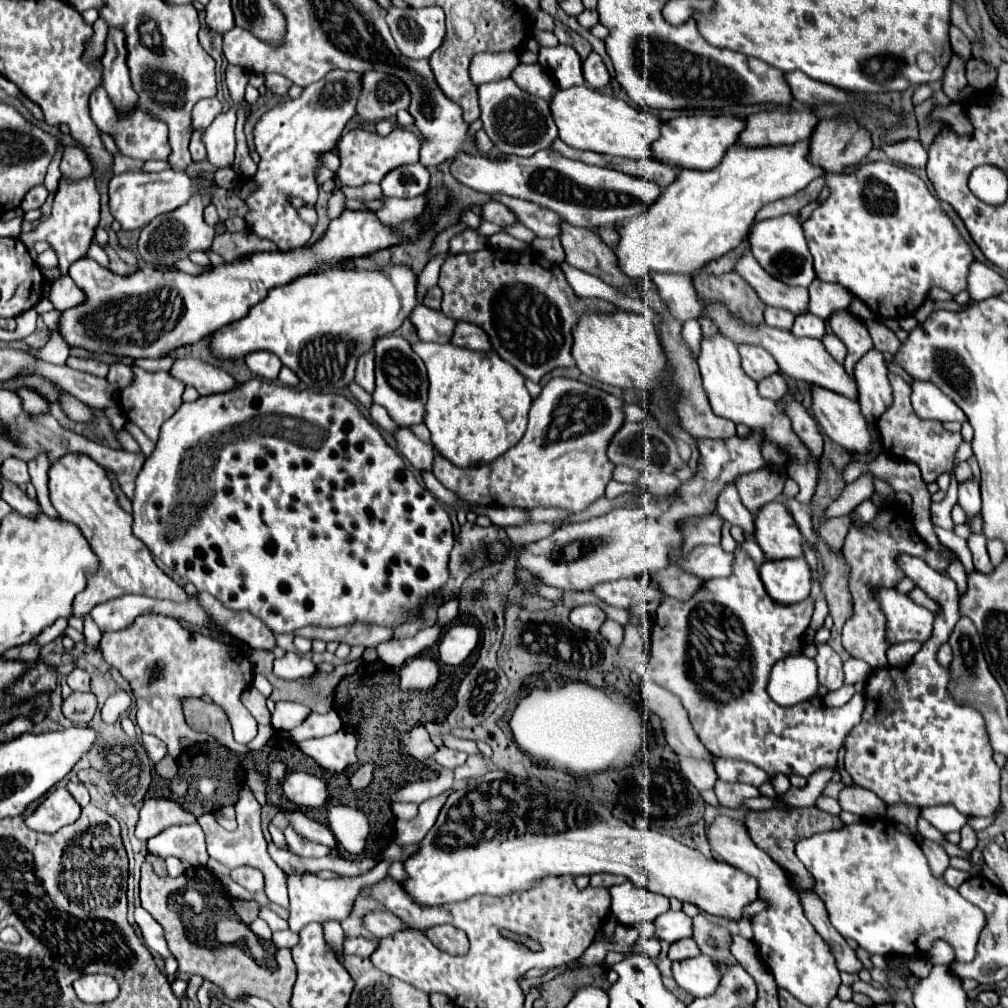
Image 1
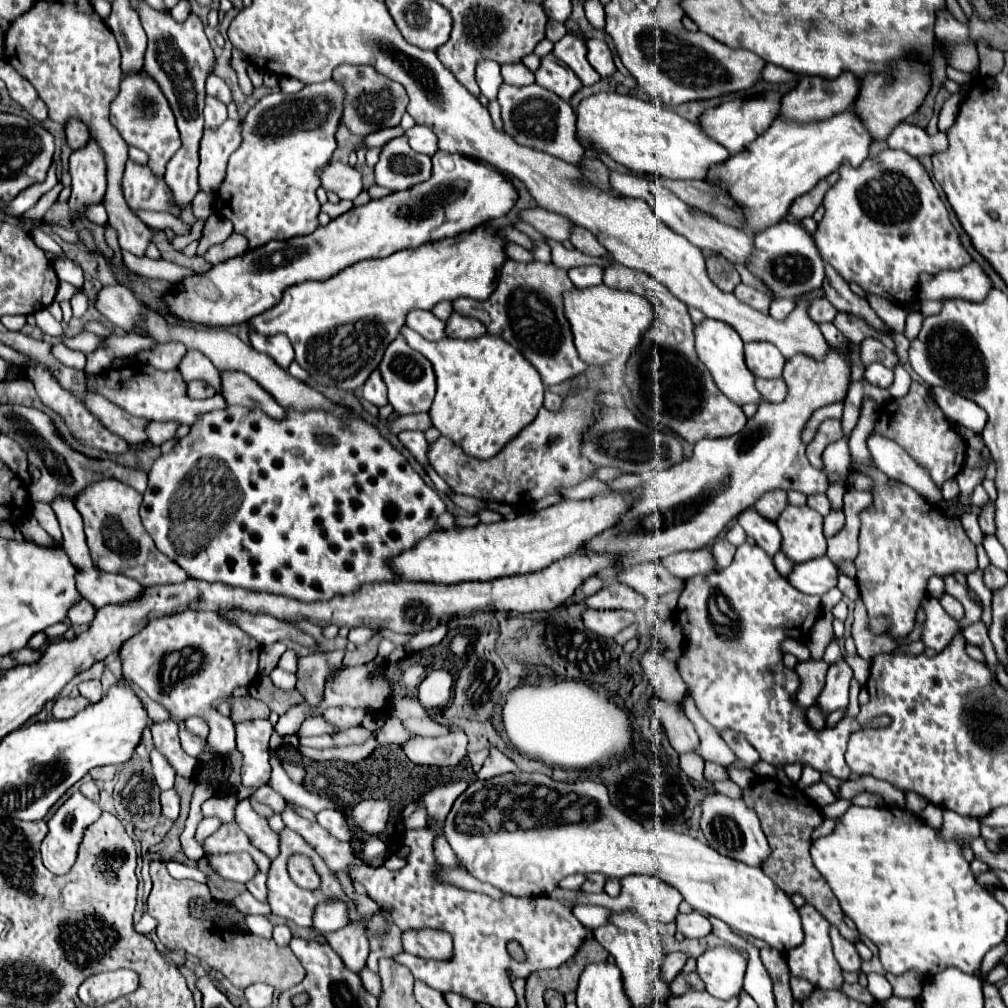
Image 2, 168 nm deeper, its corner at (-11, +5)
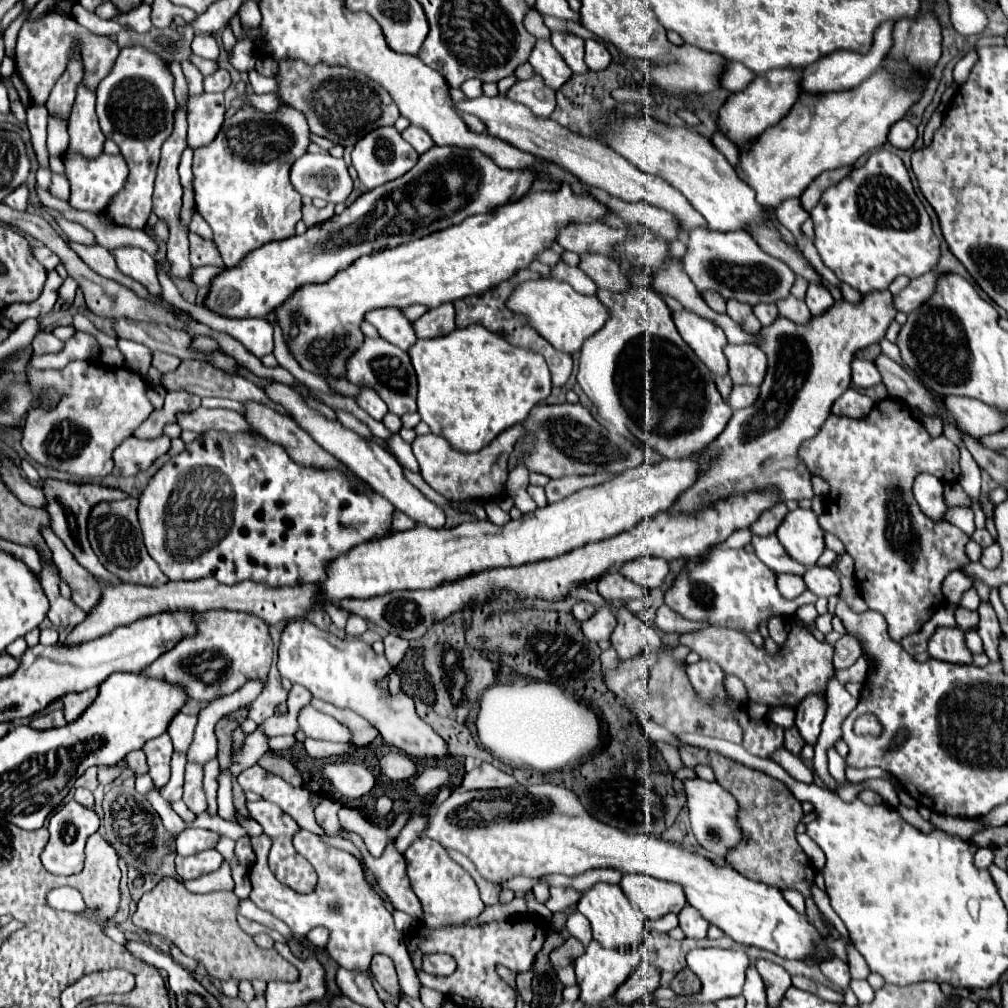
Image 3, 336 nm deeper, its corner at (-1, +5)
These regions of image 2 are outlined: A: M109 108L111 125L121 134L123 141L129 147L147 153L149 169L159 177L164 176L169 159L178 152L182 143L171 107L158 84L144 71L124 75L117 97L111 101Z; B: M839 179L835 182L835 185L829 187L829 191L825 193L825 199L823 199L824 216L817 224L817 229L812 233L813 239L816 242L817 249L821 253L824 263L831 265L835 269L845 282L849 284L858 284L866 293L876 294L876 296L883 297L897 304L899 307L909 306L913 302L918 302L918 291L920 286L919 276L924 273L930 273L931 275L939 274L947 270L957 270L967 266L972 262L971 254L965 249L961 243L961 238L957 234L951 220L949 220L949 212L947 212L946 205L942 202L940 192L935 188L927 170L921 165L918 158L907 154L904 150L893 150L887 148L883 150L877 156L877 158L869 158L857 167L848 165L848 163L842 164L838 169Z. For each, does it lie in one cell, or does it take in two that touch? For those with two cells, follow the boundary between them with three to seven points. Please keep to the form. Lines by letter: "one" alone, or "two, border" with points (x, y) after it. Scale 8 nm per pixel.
A: one
B: one

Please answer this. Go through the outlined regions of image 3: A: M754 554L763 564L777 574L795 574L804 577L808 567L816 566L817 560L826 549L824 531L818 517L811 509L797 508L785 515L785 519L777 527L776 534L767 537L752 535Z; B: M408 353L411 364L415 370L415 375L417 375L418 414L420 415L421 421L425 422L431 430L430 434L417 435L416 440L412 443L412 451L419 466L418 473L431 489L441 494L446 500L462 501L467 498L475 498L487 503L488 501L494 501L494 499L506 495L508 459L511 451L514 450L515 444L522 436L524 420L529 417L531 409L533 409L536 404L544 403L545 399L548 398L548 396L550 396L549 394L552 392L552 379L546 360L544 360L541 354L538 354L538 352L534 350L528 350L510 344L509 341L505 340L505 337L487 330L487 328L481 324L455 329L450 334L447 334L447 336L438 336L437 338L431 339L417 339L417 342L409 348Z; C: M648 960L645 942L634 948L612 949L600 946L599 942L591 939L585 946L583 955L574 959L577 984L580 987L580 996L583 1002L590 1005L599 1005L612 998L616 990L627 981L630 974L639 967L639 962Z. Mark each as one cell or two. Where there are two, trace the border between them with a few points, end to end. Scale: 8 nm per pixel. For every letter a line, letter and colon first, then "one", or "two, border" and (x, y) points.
A: two, border (776, 534), (784, 550), (794, 560), (807, 567)
B: two, border (523, 423), (505, 429), (487, 445), (472, 452), (456, 449), (442, 435), (431, 433)
C: one

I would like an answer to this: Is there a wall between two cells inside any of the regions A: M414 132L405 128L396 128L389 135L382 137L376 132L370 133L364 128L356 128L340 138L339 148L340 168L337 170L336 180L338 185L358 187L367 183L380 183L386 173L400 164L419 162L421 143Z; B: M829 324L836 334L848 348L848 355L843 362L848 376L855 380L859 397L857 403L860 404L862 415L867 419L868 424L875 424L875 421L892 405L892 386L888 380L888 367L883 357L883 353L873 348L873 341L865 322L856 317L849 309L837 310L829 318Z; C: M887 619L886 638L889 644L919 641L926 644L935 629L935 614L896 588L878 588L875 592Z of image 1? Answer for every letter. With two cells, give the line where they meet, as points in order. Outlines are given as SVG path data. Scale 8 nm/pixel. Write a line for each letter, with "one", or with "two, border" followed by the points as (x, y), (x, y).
A: one
B: two, border (872, 348), (853, 366), (852, 376), (855, 379)
C: one

